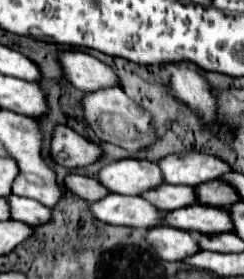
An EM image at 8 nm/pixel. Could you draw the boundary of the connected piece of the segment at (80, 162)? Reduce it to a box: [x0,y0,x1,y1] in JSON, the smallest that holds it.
[49,126,101,168]

